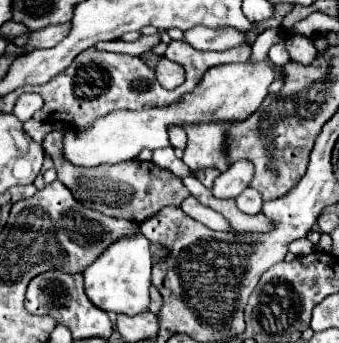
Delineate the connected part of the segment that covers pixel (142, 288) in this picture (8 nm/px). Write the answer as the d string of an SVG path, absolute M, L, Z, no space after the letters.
M138 233L130 239L120 239L118 243L112 243L102 257L98 257L90 267L86 267L84 291L98 309L136 315L140 311L146 311L150 303L150 271L150 241L146 241L142 233Z

